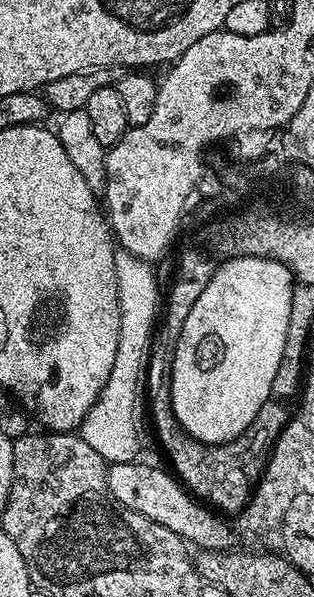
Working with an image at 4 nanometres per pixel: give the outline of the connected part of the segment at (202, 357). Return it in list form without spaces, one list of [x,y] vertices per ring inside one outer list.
[[[238,255],[225,258],[221,263],[187,314],[172,360],[174,417],[190,438],[209,445],[230,443],[243,435],[261,418],[264,402],[273,398],[274,377],[286,349],[286,329],[292,316],[294,290],[292,268],[276,259]]]

